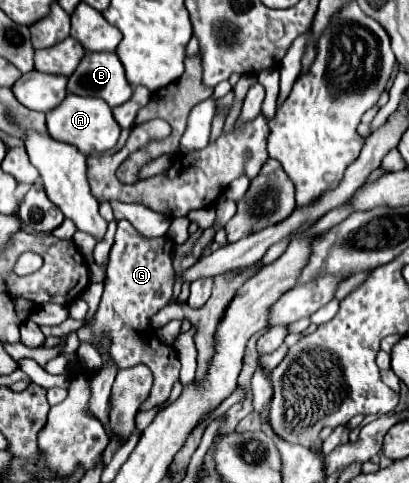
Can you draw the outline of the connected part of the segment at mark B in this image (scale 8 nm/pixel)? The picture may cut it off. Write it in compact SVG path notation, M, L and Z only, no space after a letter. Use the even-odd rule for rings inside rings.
M86 53L70 75L68 91L104 99L110 107L118 107L132 95L124 67L116 53Z

